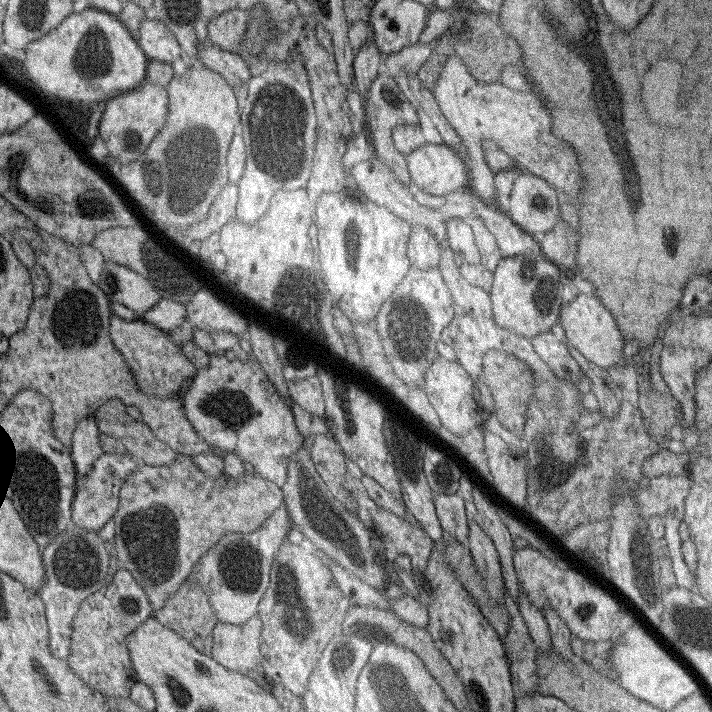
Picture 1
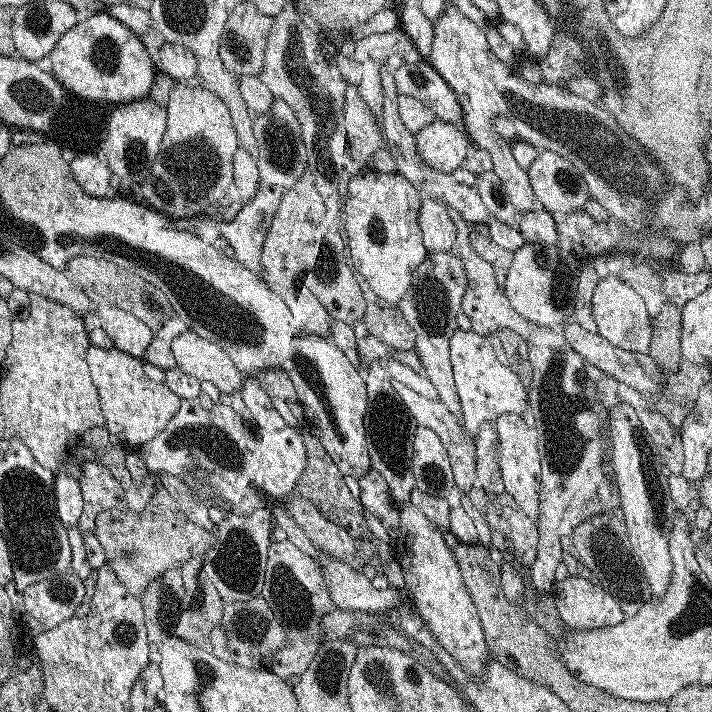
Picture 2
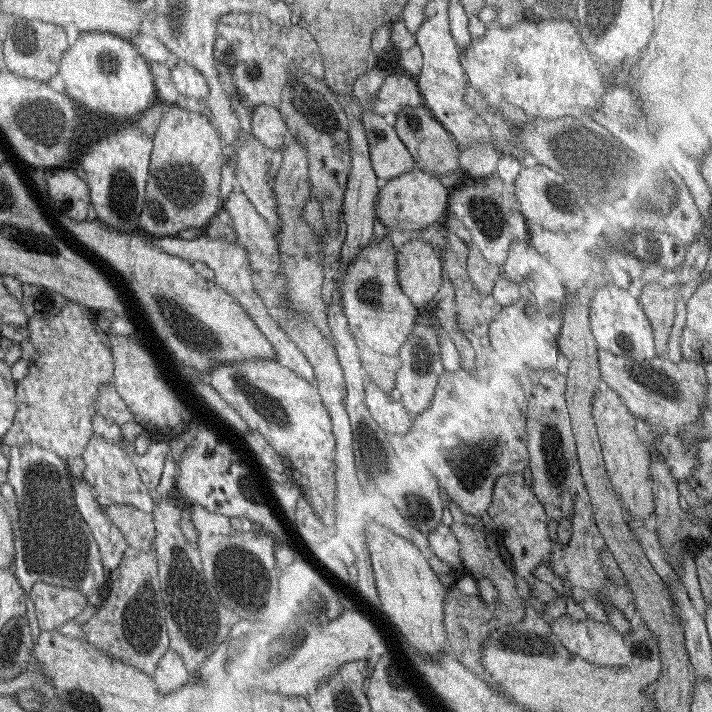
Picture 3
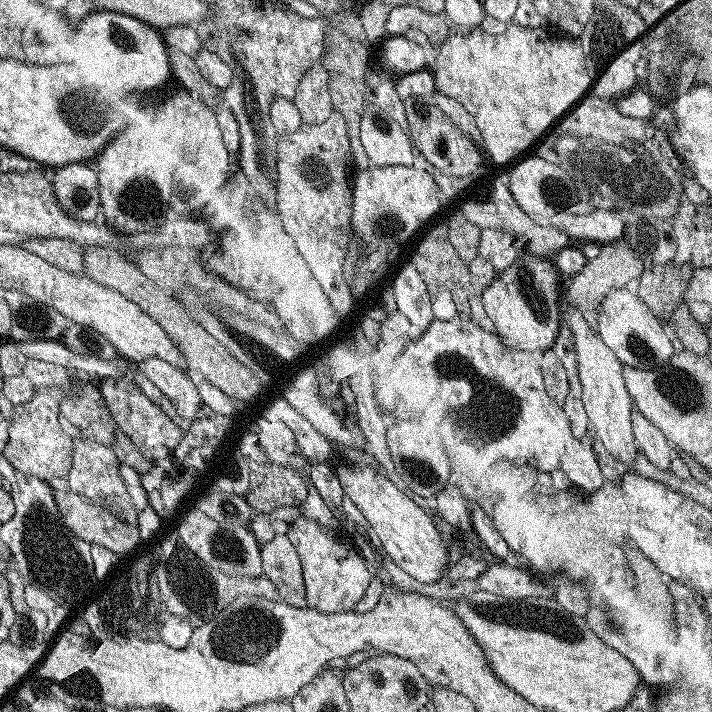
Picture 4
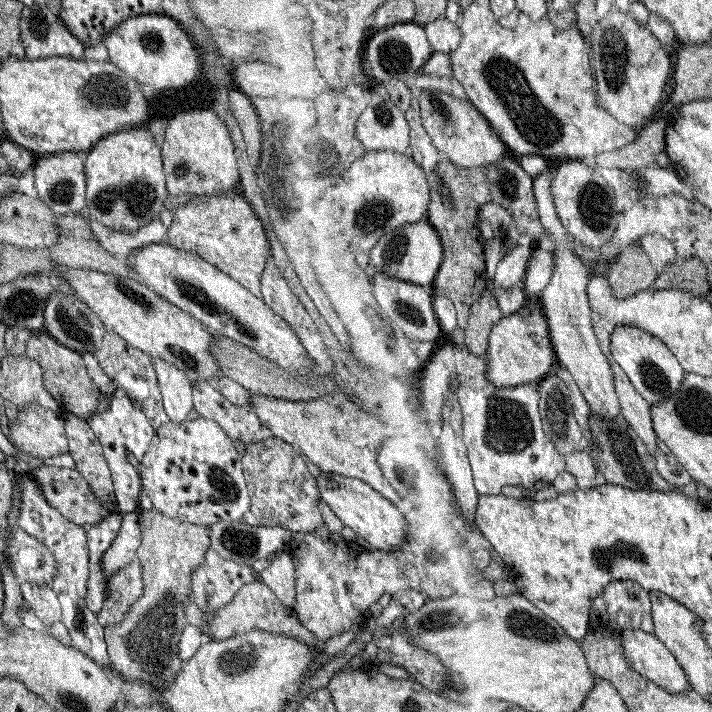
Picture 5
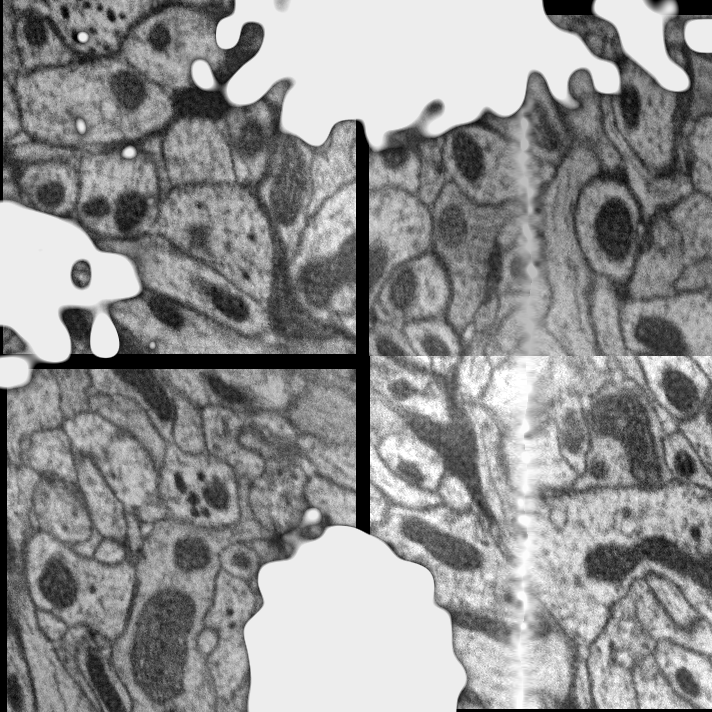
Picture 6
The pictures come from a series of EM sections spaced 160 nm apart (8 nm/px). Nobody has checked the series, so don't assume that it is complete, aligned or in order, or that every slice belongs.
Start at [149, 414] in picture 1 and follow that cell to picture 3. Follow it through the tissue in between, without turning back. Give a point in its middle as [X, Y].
[55, 402]

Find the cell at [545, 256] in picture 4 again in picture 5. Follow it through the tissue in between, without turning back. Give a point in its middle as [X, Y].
[538, 273]

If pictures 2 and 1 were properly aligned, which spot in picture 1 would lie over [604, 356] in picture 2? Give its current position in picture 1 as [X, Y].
[590, 381]

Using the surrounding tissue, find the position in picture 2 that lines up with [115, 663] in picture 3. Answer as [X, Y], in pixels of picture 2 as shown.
[101, 667]

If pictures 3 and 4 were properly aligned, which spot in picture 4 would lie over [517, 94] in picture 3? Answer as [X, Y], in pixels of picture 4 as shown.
[526, 110]

